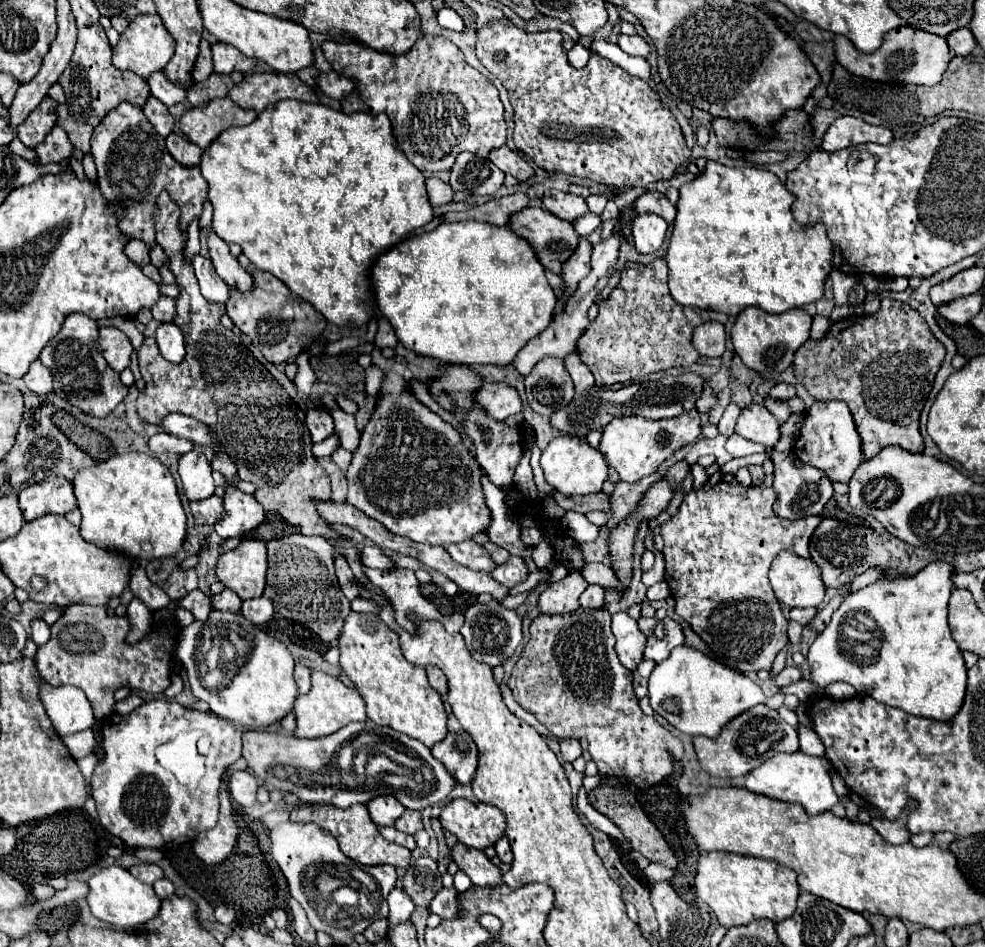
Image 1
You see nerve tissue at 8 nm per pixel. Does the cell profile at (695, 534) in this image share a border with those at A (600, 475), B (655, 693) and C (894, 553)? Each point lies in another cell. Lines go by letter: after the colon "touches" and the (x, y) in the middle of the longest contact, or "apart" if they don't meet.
A: apart
B: touches (732, 668)
C: touches (811, 536)

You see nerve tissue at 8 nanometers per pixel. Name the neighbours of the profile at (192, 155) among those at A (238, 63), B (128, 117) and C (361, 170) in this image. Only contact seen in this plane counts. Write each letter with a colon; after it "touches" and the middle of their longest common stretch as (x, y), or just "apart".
A: apart
B: touches (176, 160)
C: touches (200, 157)

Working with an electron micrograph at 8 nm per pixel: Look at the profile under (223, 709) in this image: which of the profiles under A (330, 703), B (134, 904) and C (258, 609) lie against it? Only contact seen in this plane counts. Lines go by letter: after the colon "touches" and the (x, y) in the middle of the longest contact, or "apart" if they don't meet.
A: touches (294, 702)
B: apart
C: touches (248, 619)

